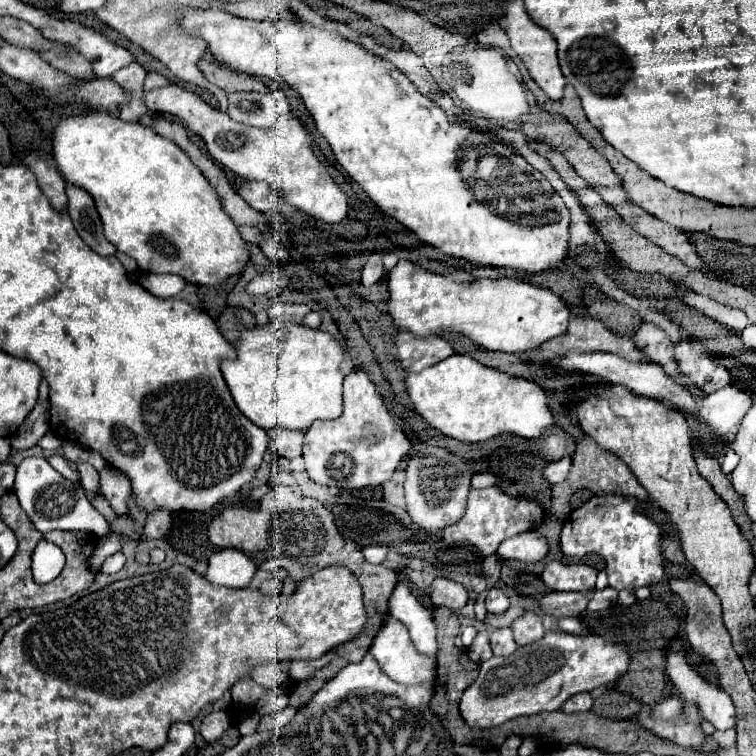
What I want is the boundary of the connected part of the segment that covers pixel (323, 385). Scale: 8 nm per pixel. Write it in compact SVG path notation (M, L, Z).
M269 323L267 327L255 327L255 329L247 329L241 333L241 341L237 345L237 359L235 361L223 361L221 363L221 371L223 377L229 385L229 391L237 403L237 407L243 411L243 415L247 415L247 419L251 419L255 425L263 427L263 429L273 429L273 427L285 427L285 429L293 429L293 431L307 431L311 427L313 421L331 421L337 419L343 413L343 371L341 371L341 361L343 361L343 349L341 345L329 335L329 333L321 333L319 329L309 329L297 323Z

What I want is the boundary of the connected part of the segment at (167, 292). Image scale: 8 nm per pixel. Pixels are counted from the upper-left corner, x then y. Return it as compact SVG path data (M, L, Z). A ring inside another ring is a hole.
M147 273L139 279L139 283L141 283L143 289L147 289L155 297L175 297L185 287L183 277L179 277L179 275L153 275L153 273Z

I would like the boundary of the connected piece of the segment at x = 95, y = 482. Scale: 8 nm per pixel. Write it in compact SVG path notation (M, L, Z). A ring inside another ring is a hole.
M77 463L77 471L81 475L81 485L85 487L85 491L99 491L99 473L95 471L93 465L89 463Z

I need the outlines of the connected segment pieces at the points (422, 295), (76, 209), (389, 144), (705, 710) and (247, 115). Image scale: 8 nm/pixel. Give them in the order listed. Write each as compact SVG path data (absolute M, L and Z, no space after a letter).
M401 259L393 271L389 271L389 315L395 327L407 327L415 335L439 335L445 331L457 331L489 351L525 353L541 343L567 333L571 311L567 303L551 289L543 289L517 279L477 279L473 283L457 283L449 277L429 273L411 261Z
M67 185L67 197L69 197L69 207L67 213L79 233L79 237L99 255L115 255L115 245L111 245L101 227L101 219L95 207L93 197L75 185Z
M183 9L181 15L183 29L189 35L203 37L219 63L239 73L283 79L289 83L303 97L305 107L313 115L319 133L329 141L339 165L363 187L375 205L411 229L421 243L443 249L443 253L467 259L479 267L511 267L523 273L541 273L565 261L571 239L571 217L567 205L549 181L521 157L519 183L515 187L507 187L501 181L489 181L489 187L481 187L481 183L477 185L477 181L465 179L459 167L459 151L473 145L473 131L449 121L445 111L427 95L419 93L389 61L367 53L363 47L337 33L317 29L311 23L249 21L223 11L199 9Z
M673 647L665 649L665 667L667 675L673 679L673 683L679 687L683 697L687 701L693 701L699 705L699 711L703 719L715 725L715 729L725 731L735 727L735 705L731 697L723 691L717 689L715 685L707 683L703 677L697 675L697 671L691 669L683 653L675 651Z
M273 89L269 93L259 91L241 91L229 95L229 115L231 119L269 129L273 127L279 115L289 113L289 103L283 91Z

